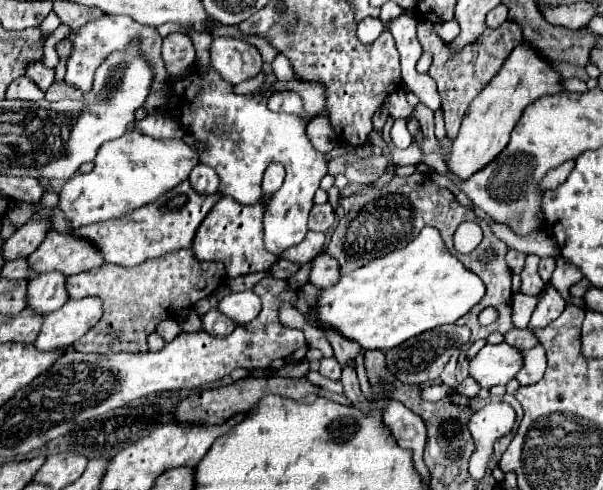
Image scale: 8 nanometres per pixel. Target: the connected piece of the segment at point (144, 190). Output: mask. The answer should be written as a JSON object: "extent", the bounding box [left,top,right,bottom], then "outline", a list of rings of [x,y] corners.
{"extent":[58,129,198,229],"outline":[[[128,129],[124,137],[112,139],[100,147],[92,173],[76,175],[64,185],[58,207],[64,209],[74,229],[108,221],[174,189],[178,183],[188,179],[198,161],[198,153],[182,139],[152,139],[136,129]]]}

